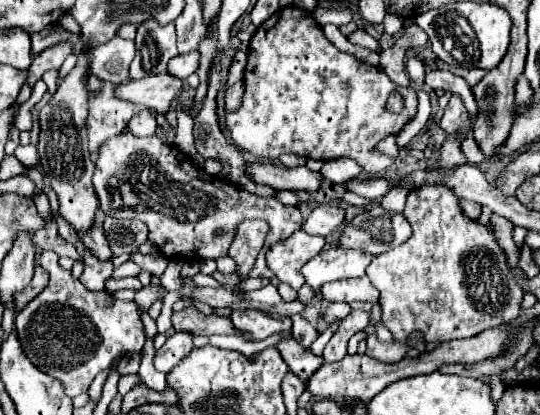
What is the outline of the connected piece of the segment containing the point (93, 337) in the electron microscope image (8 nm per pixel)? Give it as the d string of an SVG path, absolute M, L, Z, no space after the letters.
M42 251L40 255L40 265L48 271L50 281L46 285L46 289L32 299L26 309L22 309L16 317L16 331L20 337L20 343L28 355L28 359L44 373L52 375L54 379L58 379L68 397L76 397L80 393L88 391L88 385L92 383L92 379L104 371L110 369L118 359L122 359L126 353L140 353L146 341L144 335L144 325L140 321L138 315L138 307L136 303L126 303L120 299L112 299L108 293L100 291L88 291L80 281L76 281L72 277L70 271L64 271L58 265L58 255L52 251Z

